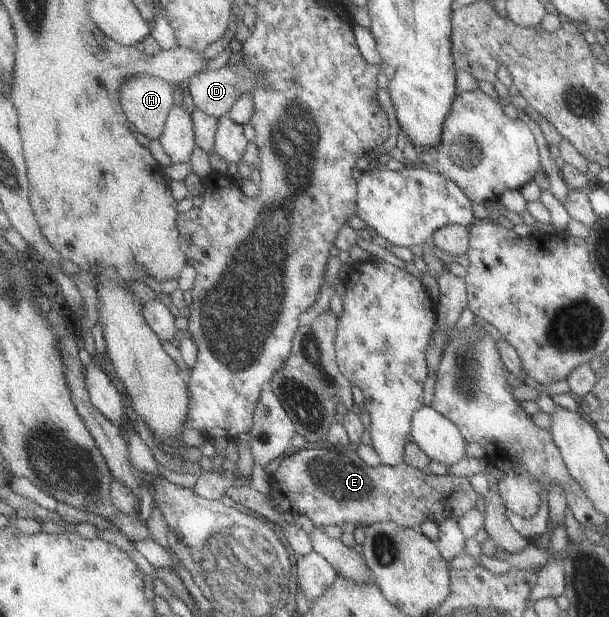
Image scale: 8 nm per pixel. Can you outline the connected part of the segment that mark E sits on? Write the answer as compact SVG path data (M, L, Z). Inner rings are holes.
M328 444L321 448L305 448L281 463L271 476L271 486L270 499L259 494L254 486L240 482L227 495L258 515L278 521L282 527L285 521L294 525L294 515L307 516L315 526L340 526L352 533L350 539L346 539L350 548L357 546L357 531L375 522L393 522L419 530L422 522L434 520L438 525L447 518L458 521L476 507L476 492L468 477L431 475L406 463L384 466L375 462L368 466L353 446L335 449ZM270 507L275 513L270 513Z

